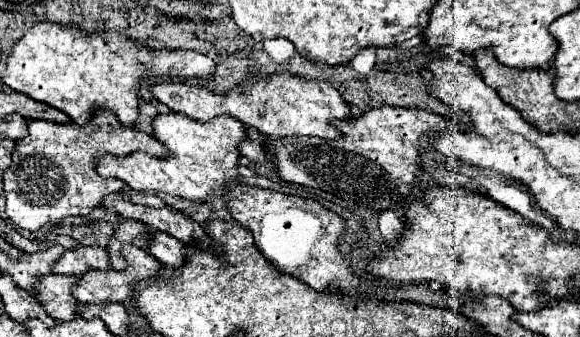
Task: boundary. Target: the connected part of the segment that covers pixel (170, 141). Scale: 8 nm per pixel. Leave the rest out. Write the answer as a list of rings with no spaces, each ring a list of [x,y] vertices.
[[[159,114],[153,120],[155,138],[171,150],[171,158],[153,158],[145,152],[135,152],[125,158],[105,156],[97,164],[97,172],[103,178],[119,178],[135,192],[153,192],[153,194],[171,194],[177,198],[187,198],[191,202],[207,202],[219,190],[225,190],[239,180],[239,146],[247,140],[247,128],[235,118],[219,116],[207,124],[195,122],[183,114]]]

